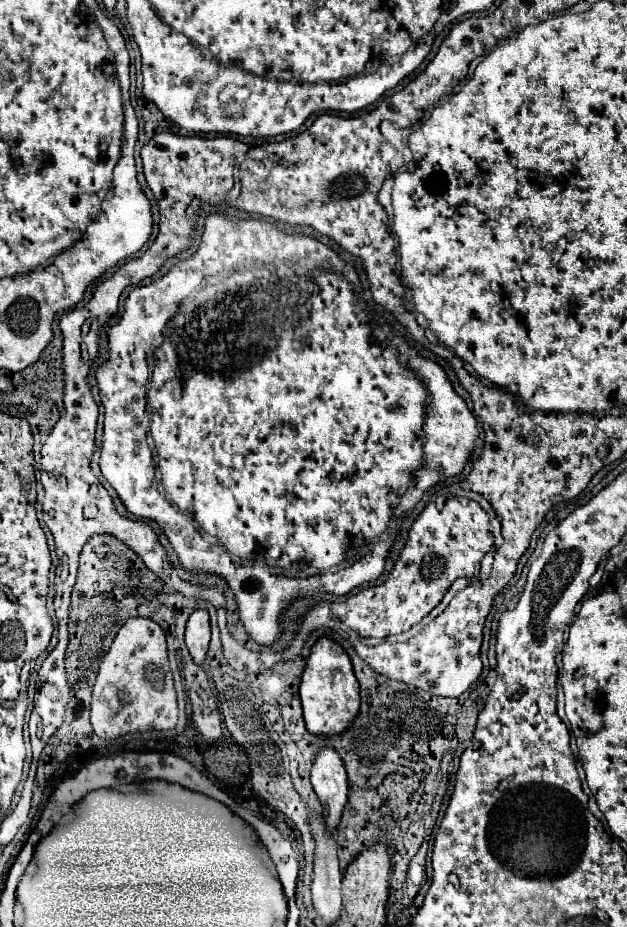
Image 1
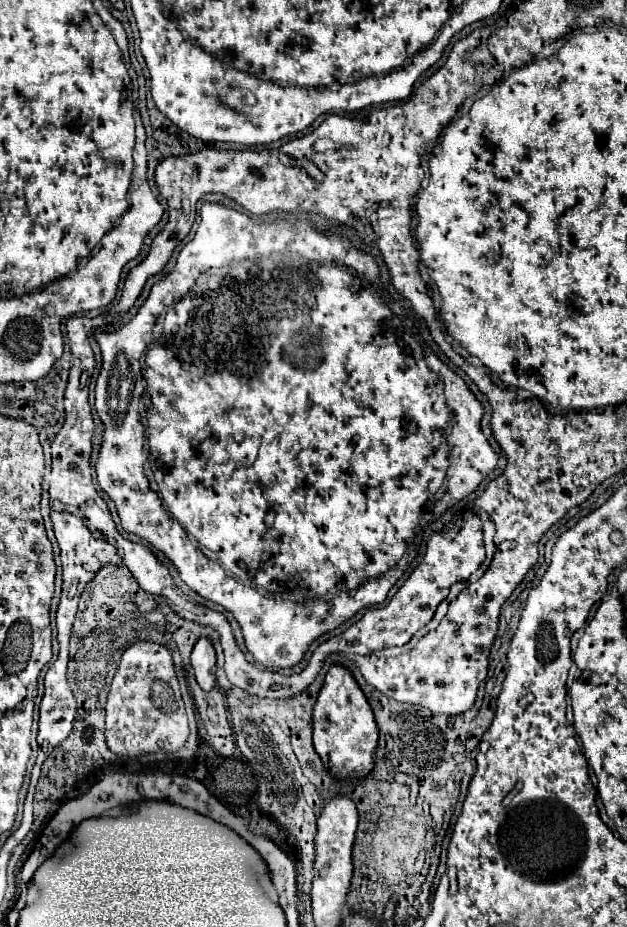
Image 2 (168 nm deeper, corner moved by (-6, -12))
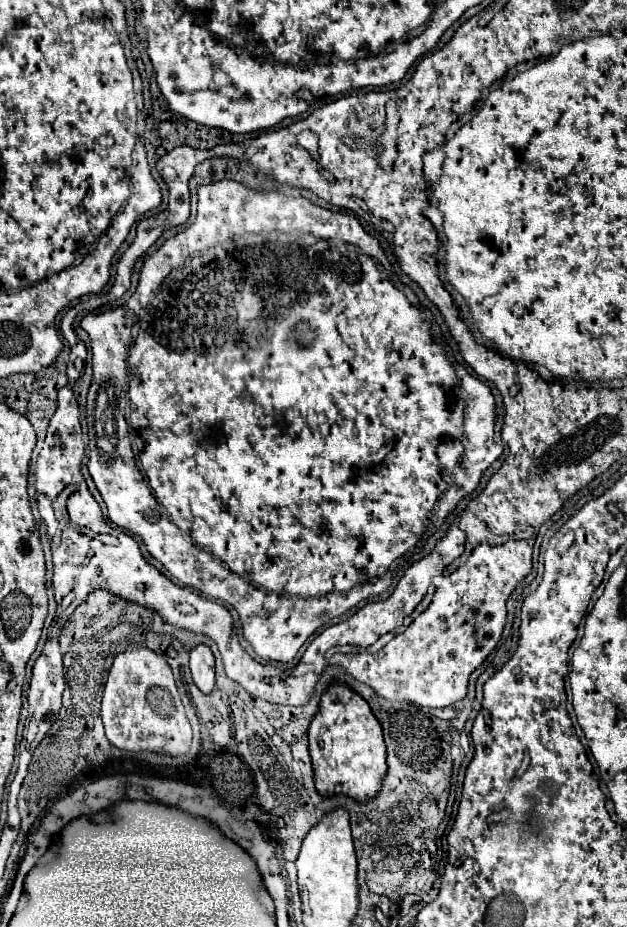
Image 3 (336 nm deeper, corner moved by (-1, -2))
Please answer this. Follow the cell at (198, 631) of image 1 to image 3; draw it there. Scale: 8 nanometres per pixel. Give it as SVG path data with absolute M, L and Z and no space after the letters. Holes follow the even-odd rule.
M201 644L191 650L191 676L203 694L211 694L215 688L215 662L209 646Z

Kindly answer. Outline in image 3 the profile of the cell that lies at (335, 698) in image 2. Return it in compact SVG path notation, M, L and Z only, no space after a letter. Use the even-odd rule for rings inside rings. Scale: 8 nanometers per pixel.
M345 684L329 686L321 696L317 716L309 726L309 752L315 788L321 796L345 794L357 802L375 798L387 774L383 730L369 704Z

